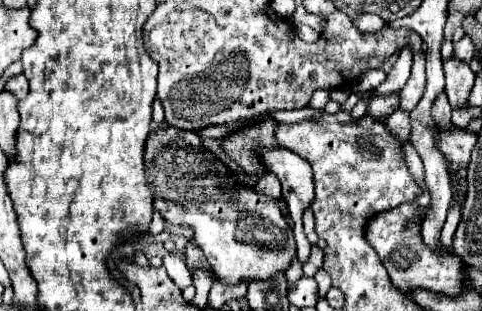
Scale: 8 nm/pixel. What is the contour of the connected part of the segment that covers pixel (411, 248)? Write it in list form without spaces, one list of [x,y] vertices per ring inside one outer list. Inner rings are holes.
[[[403,203],[399,207],[393,207],[389,211],[381,211],[375,213],[365,227],[365,239],[367,243],[377,251],[381,263],[385,265],[393,285],[401,291],[413,291],[413,289],[427,289],[427,291],[439,291],[443,295],[459,295],[459,291],[463,291],[463,283],[459,275],[459,267],[463,265],[461,259],[457,259],[457,255],[443,255],[443,251],[439,255],[431,255],[431,251],[427,251],[427,247],[423,247],[423,239],[419,239],[419,219],[423,217],[415,217],[415,205],[413,203]]]

